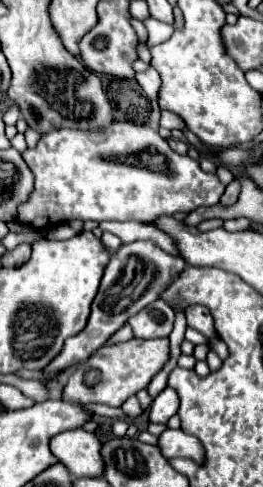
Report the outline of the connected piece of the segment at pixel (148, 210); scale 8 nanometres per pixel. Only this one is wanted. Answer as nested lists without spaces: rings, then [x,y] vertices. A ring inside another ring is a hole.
[[[112,121],[102,129],[90,131],[54,129],[42,135],[38,145],[26,149],[22,157],[34,173],[34,191],[26,203],[18,205],[18,221],[38,229],[48,229],[48,225],[56,227],[74,219],[152,223],[176,211],[190,213],[198,207],[216,205],[226,189],[214,173],[202,171],[198,161],[174,153],[158,131],[134,125],[132,121]],[[148,147],[154,147],[166,157],[166,173],[108,161],[114,155],[128,155]]]

